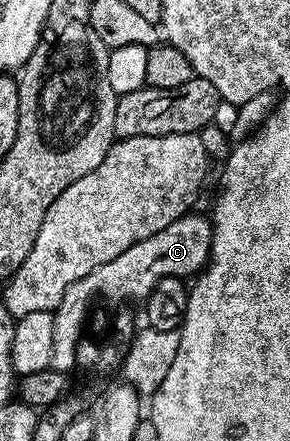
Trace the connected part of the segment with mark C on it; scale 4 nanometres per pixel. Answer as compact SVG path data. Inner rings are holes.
M192 211L186 217L179 217L165 231L157 231L157 235L149 235L141 243L133 243L129 251L121 251L117 259L97 267L97 271L89 271L85 279L77 279L77 283L69 283L65 287L65 295L61 295L61 303L51 313L53 319L53 355L51 368L65 374L72 372L77 365L79 336L84 336L85 326L89 320L94 303L98 297L128 297L131 301L142 302L166 277L194 278L203 272L211 260L211 227L212 222L198 217Z

